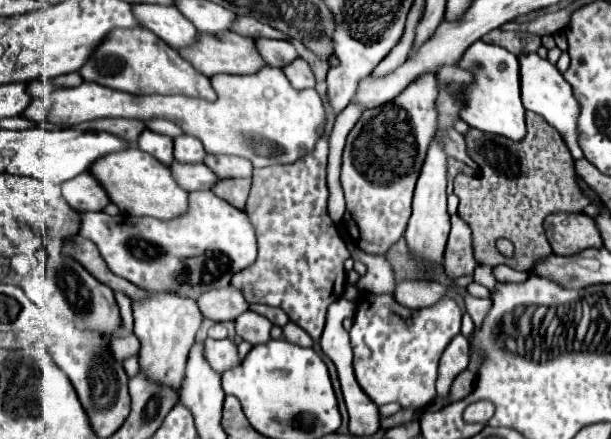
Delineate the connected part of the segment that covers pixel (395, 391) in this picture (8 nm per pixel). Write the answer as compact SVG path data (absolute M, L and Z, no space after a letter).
M359 293L355 323L349 331L353 367L361 389L375 405L399 403L403 409L425 409L437 397L435 381L439 357L461 329L461 309L447 295L433 307L413 311L395 301L393 295Z

